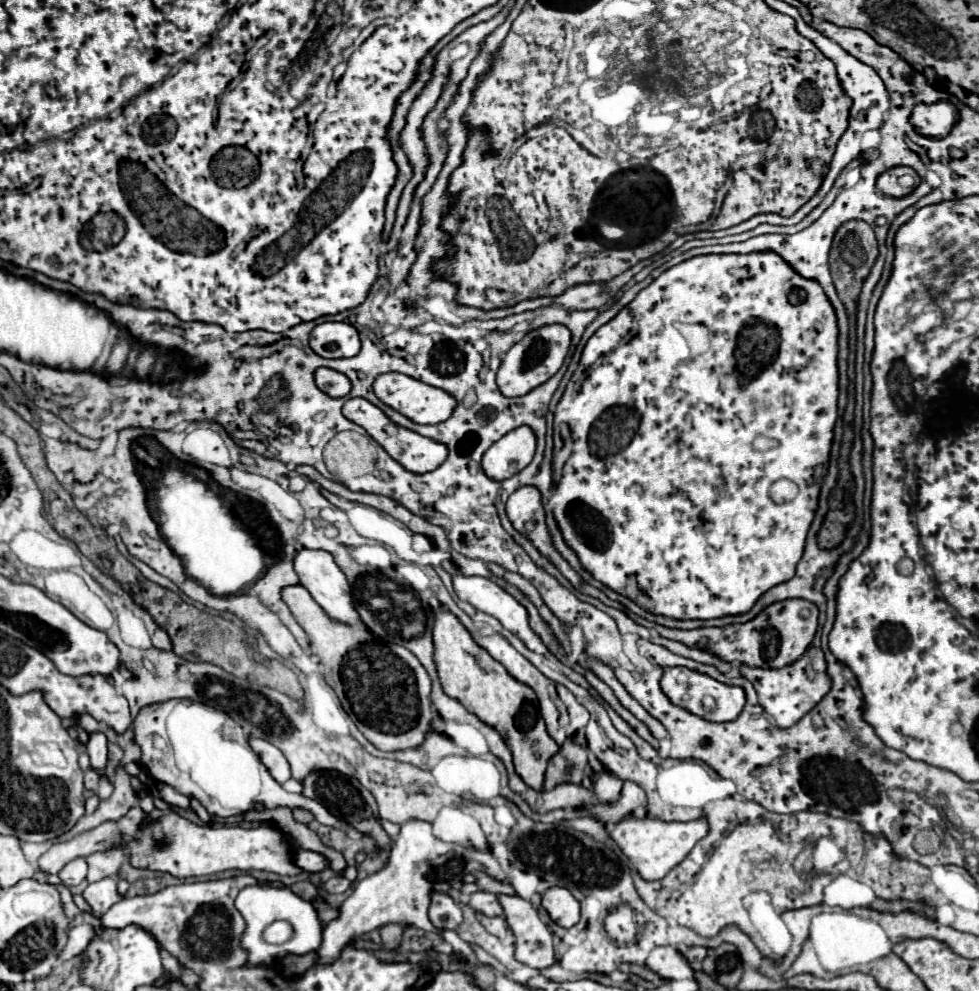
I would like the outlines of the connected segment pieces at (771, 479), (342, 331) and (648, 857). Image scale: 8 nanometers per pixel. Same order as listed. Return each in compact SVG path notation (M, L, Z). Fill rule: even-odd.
M765 251L765 253L749 253L749 255L699 255L699 257L693 257L693 259L687 259L671 269L667 269L665 273L661 273L649 287L645 287L643 291L637 293L637 297L627 305L623 307L617 317L613 317L609 323L605 323L603 327L599 327L593 337L587 341L585 349L583 349L583 355L581 355L581 361L579 361L579 367L575 369L571 381L567 383L567 389L563 393L563 399L559 401L559 409L555 411L555 439L557 439L557 447L563 447L565 445L565 439L571 437L573 445L571 445L571 455L563 467L563 477L561 481L557 483L557 489L549 501L549 507L553 509L553 515L563 531L563 537L567 541L567 545L577 553L577 557L581 559L583 567L587 571L593 573L593 577L601 583L605 583L607 587L611 587L613 591L621 593L621 595L629 595L629 581L631 577L637 579L637 587L641 591L641 595L647 595L651 599L649 607L645 607L647 611L651 613L657 613L657 615L667 615L667 617L673 617L673 619L715 619L715 617L723 617L723 615L739 615L739 613L747 613L755 601L773 585L777 583L783 583L785 579L789 579L789 575L793 575L793 563L797 563L797 559L801 559L801 551L805 547L805 535L809 531L809 523L813 521L813 511L817 509L817 495L819 495L819 487L821 487L821 475L825 475L825 467L829 465L829 451L831 451L831 441L833 441L833 427L835 427L835 421L837 421L837 381L839 381L839 375L837 375L837 319L835 319L835 311L827 299L827 295L823 293L823 289L819 287L819 283L813 283L811 279L801 279L801 275L797 275L777 253L773 251ZM673 321L681 321L681 323L701 323L709 329L711 333L711 347L709 347L709 353L705 353L705 359L677 359L673 355L675 351L675 343L673 339ZM739 333L741 333L741 347L749 345L749 369L743 365L739 365L737 357L735 357L735 351L737 351L737 343L739 343ZM773 337L779 337L779 345L777 345L777 353L773 355ZM751 399L757 399L759 405L755 405L755 411L751 407ZM759 433L765 433L773 439L779 441L779 447L771 449L771 451L765 451L765 453L757 453L751 449L751 441L755 439L755 435ZM777 479L789 479L793 481L797 487L799 487L799 493L793 501L789 503L773 503L773 499L769 497L769 487L777 481Z
M325 321L311 331L311 347L321 357L355 357L359 353L359 333L349 323Z
M627 815L611 827L609 835L617 841L621 851L631 859L631 863L635 865L635 869L645 881L657 881L657 879L663 879L675 865L679 865L695 847L695 843L707 835L707 831L709 831L709 825L705 815L685 823L661 821L649 815L645 815L643 819Z

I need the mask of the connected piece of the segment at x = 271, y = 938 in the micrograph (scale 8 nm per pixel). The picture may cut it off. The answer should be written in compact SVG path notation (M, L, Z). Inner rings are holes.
M273 923L265 929L265 941L269 943L283 943L285 939L289 939L289 935L293 935L293 929L289 927L289 923Z

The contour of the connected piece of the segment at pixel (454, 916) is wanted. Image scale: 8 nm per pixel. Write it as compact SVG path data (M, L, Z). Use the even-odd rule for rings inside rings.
M433 893L431 905L429 905L429 919L435 927L441 929L453 929L463 921L463 913L459 905L447 895L447 893Z

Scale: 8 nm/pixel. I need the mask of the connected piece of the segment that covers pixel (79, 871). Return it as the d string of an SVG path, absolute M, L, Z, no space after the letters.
M83 857L69 861L69 863L59 871L59 879L61 879L65 885L69 885L69 887L79 885L79 883L85 879L85 875L87 875L87 861L85 861Z

